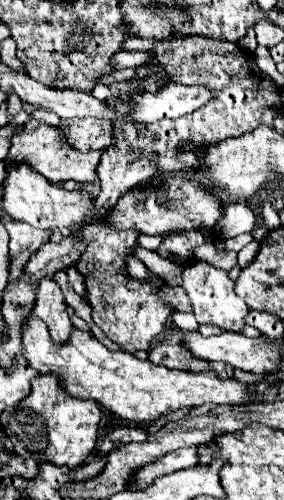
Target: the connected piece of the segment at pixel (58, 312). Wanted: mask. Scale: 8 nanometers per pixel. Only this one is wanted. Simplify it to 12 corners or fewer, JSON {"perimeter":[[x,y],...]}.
{"perimeter":[[51,278],[35,286],[33,312],[55,342],[63,342],[73,324],[65,298]]}

